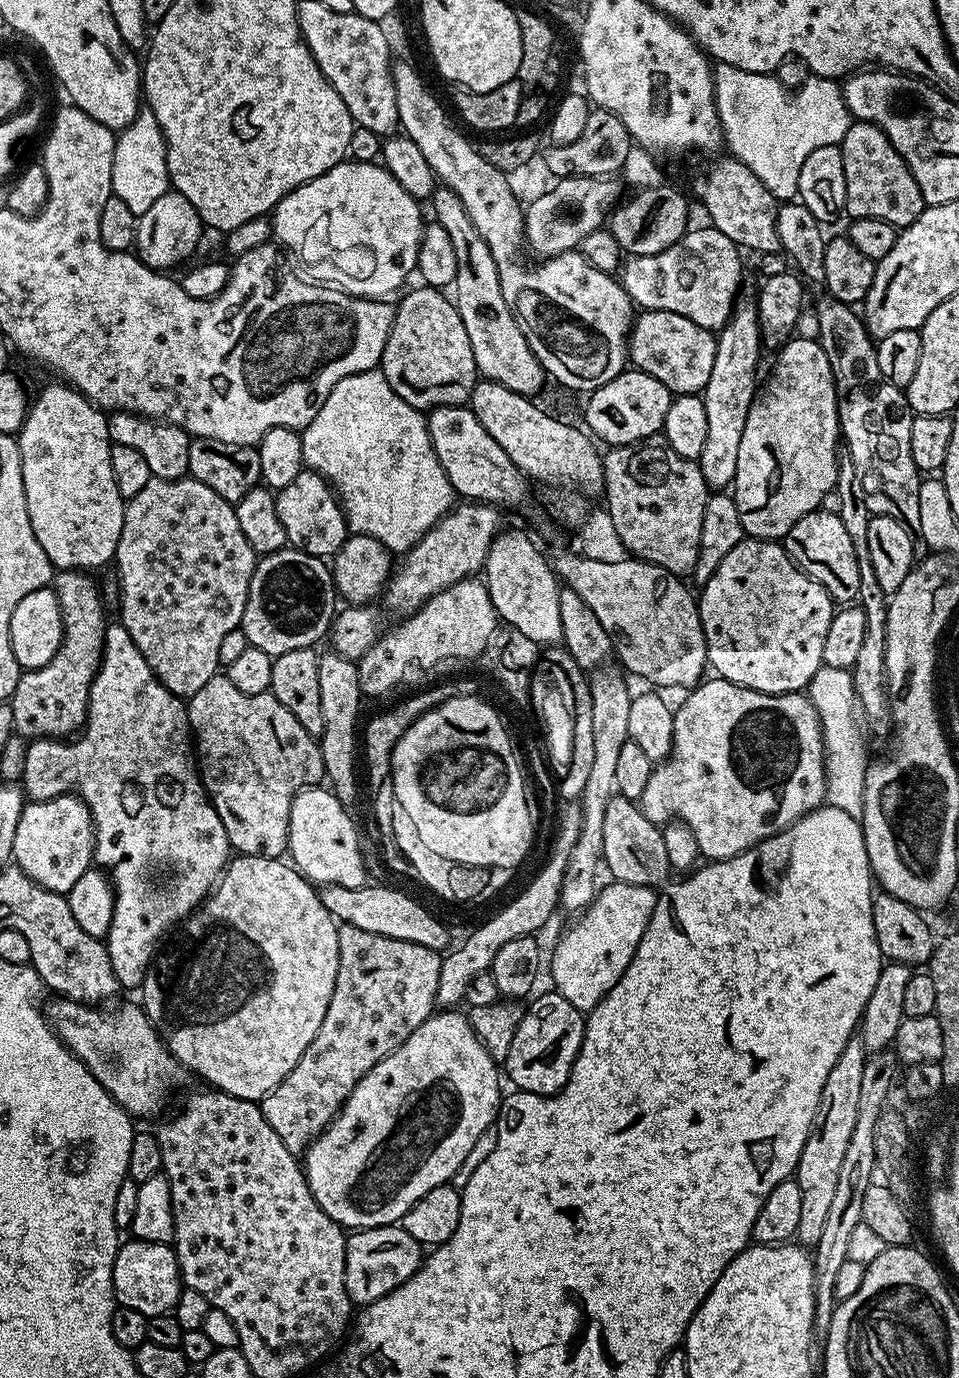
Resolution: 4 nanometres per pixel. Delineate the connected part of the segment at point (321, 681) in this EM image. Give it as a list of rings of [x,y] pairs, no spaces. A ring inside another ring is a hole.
[[[331,650],[325,651],[320,656],[320,665],[318,666],[318,691],[322,697],[322,726],[324,733],[318,737],[324,771],[326,773],[327,783],[331,791],[336,793],[336,797],[341,802],[349,802],[356,796],[356,758],[358,762],[358,728],[356,732],[356,723],[360,720],[360,700],[362,693],[360,691],[360,670],[353,661],[342,658]]]

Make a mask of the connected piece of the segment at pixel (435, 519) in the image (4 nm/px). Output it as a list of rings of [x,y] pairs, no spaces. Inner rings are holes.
[[[379,370],[354,374],[350,378],[342,378],[342,382],[338,382],[338,386],[334,386],[334,390],[330,390],[326,402],[322,402],[322,410],[318,410],[318,414],[314,414],[314,422],[310,422],[310,426],[302,429],[300,441],[302,442],[305,465],[332,485],[336,499],[339,500],[341,508],[344,509],[344,520],[348,523],[349,533],[374,538],[378,542],[382,542],[382,546],[386,546],[389,552],[393,554],[409,552],[434,525],[440,523],[440,519],[452,511],[457,503],[458,497],[454,486],[450,486],[450,478],[446,478],[446,470],[442,470],[442,462],[438,462],[432,449],[425,413],[421,409],[410,406],[410,402],[398,398],[398,394],[394,394],[390,382],[386,382],[384,373]]]

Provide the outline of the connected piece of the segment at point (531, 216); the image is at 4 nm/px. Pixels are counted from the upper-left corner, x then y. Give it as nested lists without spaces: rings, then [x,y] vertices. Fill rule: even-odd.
[[[566,176],[555,181],[549,192],[536,196],[532,205],[527,205],[524,213],[524,244],[537,256],[537,261],[549,260],[563,252],[579,249],[580,244],[594,230],[598,230],[605,223],[606,217],[611,213],[614,205],[621,199],[619,179],[601,178],[599,176]]]

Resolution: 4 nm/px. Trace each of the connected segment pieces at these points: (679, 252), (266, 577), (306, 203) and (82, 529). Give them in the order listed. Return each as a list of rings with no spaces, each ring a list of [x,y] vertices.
[[[711,226],[695,228],[685,232],[682,239],[674,242],[674,246],[662,250],[662,254],[625,259],[618,279],[633,305],[650,312],[670,310],[670,314],[682,314],[682,318],[690,318],[690,322],[698,322],[698,326],[719,330],[732,317],[732,305],[742,291],[740,279],[744,276],[744,270],[746,271],[746,264],[742,259],[741,249],[733,240],[726,238],[726,234]]]
[[[285,546],[280,549],[279,552],[272,552],[268,556],[260,556],[256,562],[256,569],[254,574],[250,578],[250,594],[246,594],[246,610],[242,614],[242,622],[240,627],[243,628],[246,638],[248,639],[251,647],[262,650],[270,657],[278,657],[282,654],[286,654],[290,650],[302,650],[303,648],[310,648],[319,645],[319,640],[329,635],[332,626],[332,617],[336,615],[338,611],[338,593],[336,591],[336,585],[332,583],[332,569],[321,557],[311,556],[305,552],[298,551],[297,548],[291,546]]]
[[[352,160],[334,165],[318,178],[286,194],[276,203],[270,219],[275,239],[287,249],[297,265],[300,263],[304,267],[305,277],[338,288],[341,292],[349,292],[352,296],[378,300],[388,298],[391,292],[399,293],[405,287],[403,284],[407,282],[408,275],[416,272],[420,239],[426,223],[420,208],[421,201],[406,194],[383,163],[363,164]]]
[[[64,382],[55,383],[46,385],[37,396],[35,393],[28,410],[28,417],[24,419],[24,424],[18,433],[20,461],[22,462],[22,482],[26,490],[26,510],[30,514],[30,526],[34,530],[34,538],[38,538],[38,542],[42,542],[42,550],[46,550],[46,554],[57,569],[93,570],[92,568],[100,568],[103,564],[111,565],[113,563],[118,538],[122,534],[122,518],[124,517],[126,501],[118,494],[118,482],[114,482],[114,470],[110,470],[112,444],[108,438],[108,416],[97,408],[91,400],[87,400],[76,388]]]

